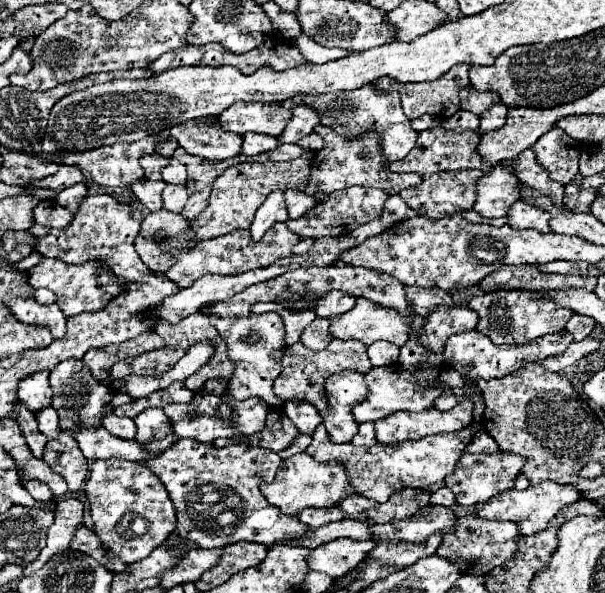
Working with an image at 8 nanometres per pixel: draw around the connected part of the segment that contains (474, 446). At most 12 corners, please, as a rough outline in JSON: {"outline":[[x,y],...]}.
{"outline":[[479,433],[463,453],[499,453],[489,433]]}

